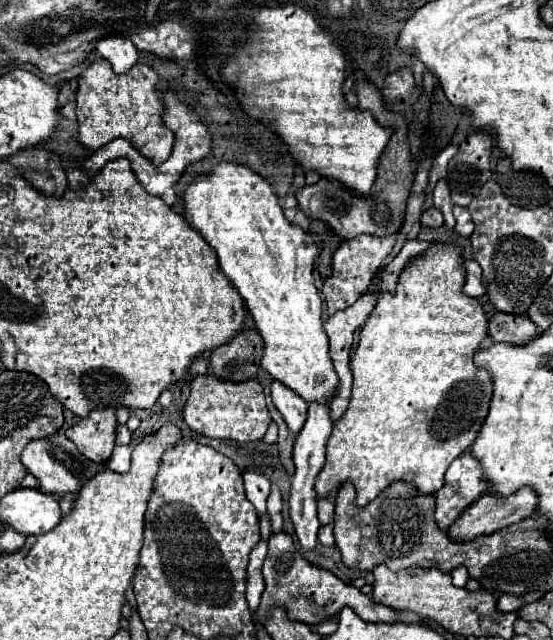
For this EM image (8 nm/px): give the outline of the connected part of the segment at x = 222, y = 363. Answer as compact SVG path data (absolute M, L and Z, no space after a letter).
M244 329L228 345L212 351L208 373L220 381L254 379L262 357L262 337L256 329Z

